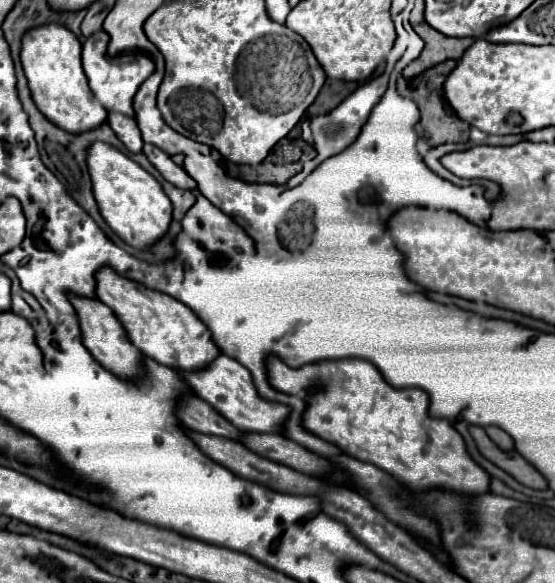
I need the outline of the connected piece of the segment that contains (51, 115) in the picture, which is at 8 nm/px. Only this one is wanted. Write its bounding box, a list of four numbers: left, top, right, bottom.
[21,25,107,135]

